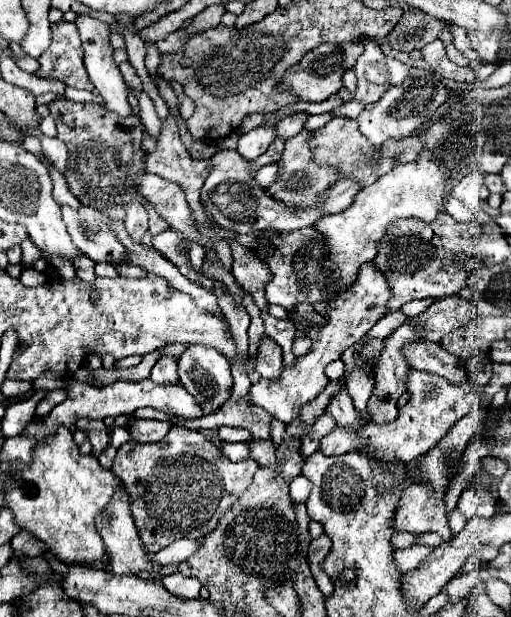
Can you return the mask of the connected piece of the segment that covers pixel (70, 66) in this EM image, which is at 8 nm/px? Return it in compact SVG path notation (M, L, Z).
M58 21L50 25L52 29L52 43L44 55L38 57L38 71L36 77L54 77L64 81L68 87L94 91L90 77L86 75L82 57L82 43L76 29L76 23Z

